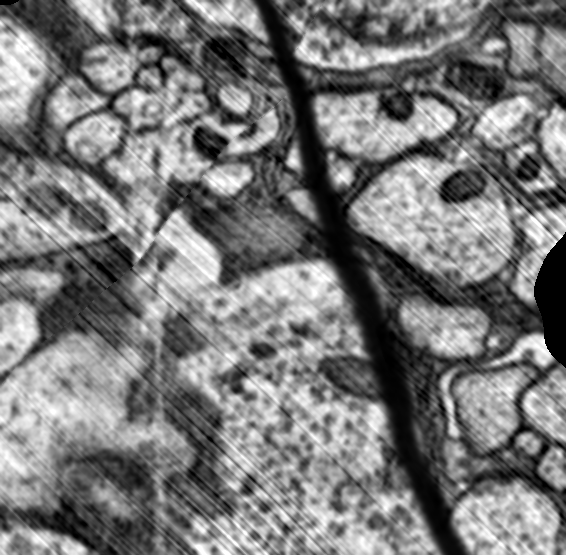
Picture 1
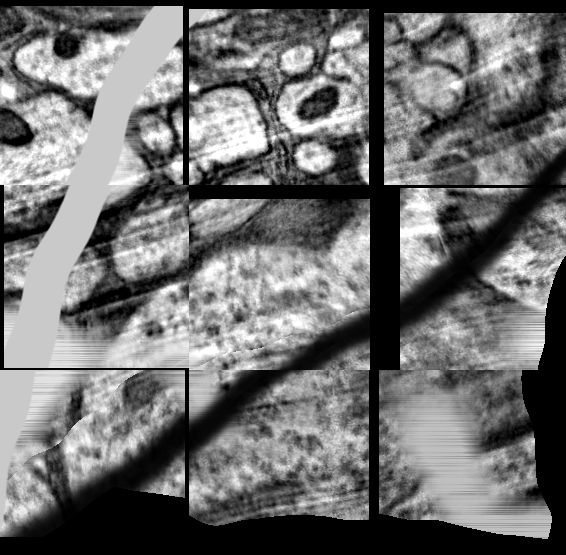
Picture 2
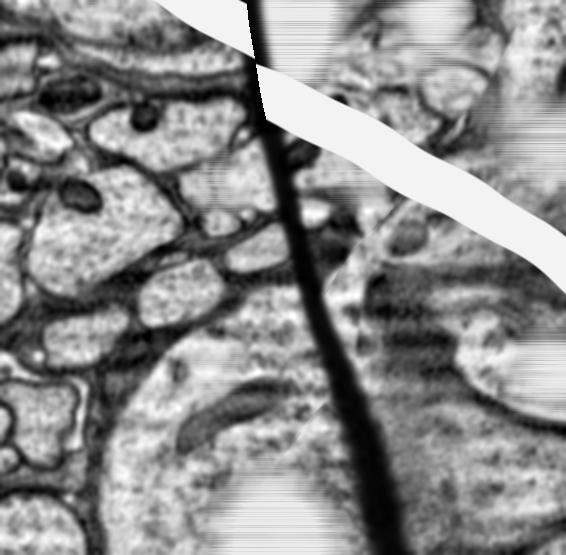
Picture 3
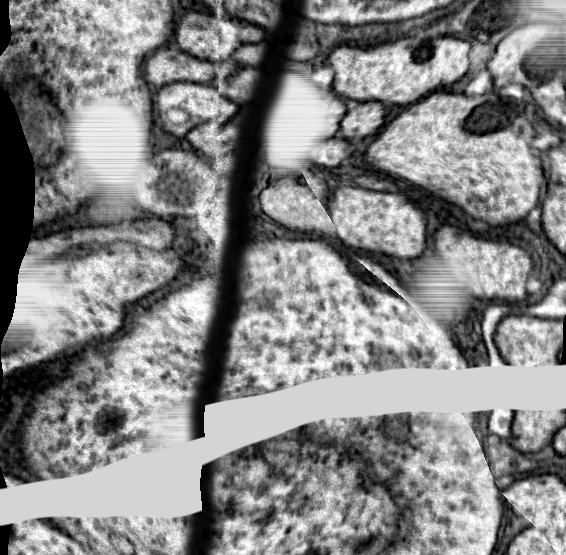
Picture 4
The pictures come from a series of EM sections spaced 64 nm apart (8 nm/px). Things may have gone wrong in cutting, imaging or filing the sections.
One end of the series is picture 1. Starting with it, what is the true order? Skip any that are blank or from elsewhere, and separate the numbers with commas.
1, 3, 2, 4

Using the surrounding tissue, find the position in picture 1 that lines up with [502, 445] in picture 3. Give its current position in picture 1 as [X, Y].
[9, 395]

